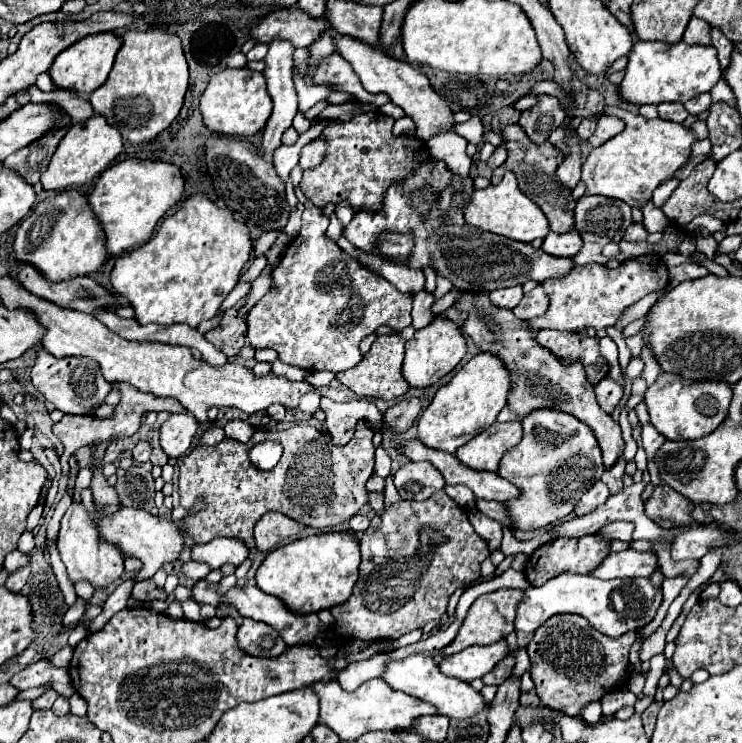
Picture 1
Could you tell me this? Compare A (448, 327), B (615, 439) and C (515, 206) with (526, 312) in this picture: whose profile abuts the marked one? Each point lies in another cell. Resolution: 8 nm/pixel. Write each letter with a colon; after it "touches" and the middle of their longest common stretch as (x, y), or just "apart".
A: apart
B: touches (519, 318)
C: apart

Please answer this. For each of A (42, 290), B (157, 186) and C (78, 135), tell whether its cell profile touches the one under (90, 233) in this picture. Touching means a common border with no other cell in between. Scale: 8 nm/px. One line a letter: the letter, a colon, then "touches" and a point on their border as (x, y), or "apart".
A: touches (44, 274)
B: touches (99, 221)
C: touches (66, 188)

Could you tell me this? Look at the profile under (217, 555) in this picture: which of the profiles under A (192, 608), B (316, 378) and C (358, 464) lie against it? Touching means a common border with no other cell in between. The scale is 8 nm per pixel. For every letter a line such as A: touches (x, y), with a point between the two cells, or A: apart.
A: apart
B: apart
C: touches (227, 537)

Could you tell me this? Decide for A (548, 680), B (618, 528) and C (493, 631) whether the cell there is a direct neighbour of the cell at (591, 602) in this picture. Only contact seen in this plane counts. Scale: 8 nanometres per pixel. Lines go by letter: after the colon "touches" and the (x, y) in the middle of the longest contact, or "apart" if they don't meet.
A: touches (588, 622)
B: apart
C: touches (516, 609)

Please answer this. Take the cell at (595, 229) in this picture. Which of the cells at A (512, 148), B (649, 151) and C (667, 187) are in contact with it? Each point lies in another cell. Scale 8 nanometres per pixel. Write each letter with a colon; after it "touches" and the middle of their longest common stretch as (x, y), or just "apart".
A: touches (573, 213)
B: touches (610, 197)
C: apart

